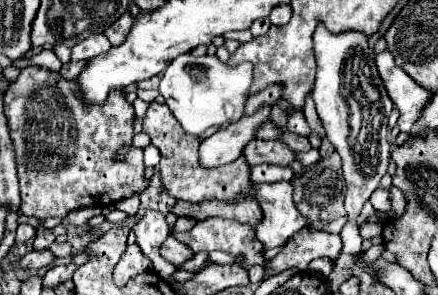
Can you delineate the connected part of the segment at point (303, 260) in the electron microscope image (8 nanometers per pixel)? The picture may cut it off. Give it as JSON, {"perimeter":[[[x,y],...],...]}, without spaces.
{"perimeter":[[[303,228],[283,246],[281,254],[277,254],[273,260],[267,262],[267,270],[271,276],[289,268],[297,268],[299,272],[305,272],[309,262],[315,258],[327,256],[335,260],[341,254],[341,246],[339,250],[335,250],[335,244],[341,244],[339,234],[309,232],[307,228]]]}

